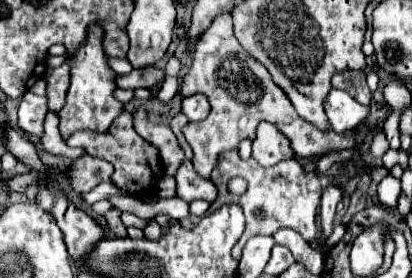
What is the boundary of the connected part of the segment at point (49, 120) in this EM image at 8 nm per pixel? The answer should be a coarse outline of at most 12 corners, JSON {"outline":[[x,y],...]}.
{"outline":[[48,113],[42,145],[48,153],[70,159],[82,155],[70,149],[58,133],[58,113]]}

